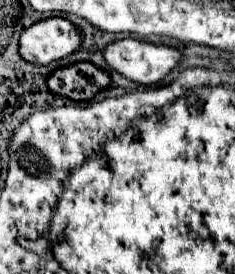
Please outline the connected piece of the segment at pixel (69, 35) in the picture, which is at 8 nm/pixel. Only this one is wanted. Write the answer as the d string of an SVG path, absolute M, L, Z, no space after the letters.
M45 18L23 30L19 54L33 64L51 64L75 52L81 44L77 28L65 18Z

